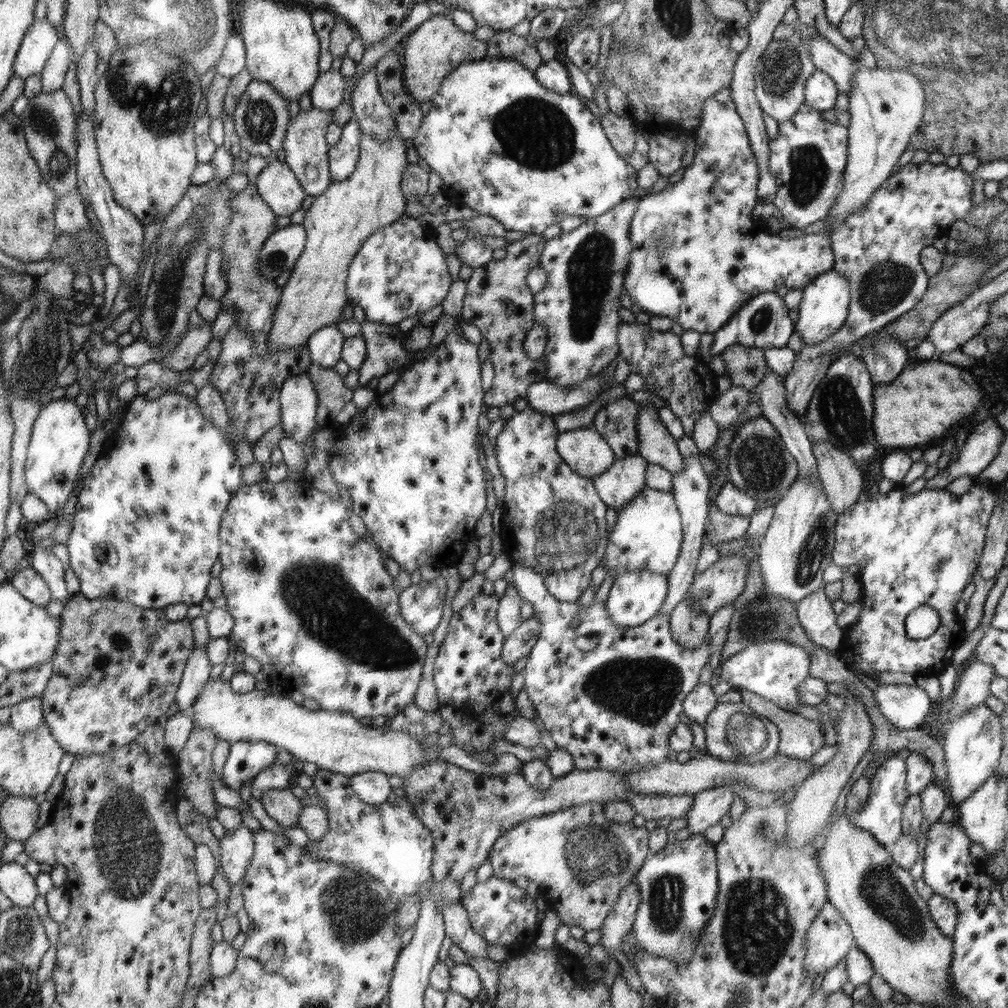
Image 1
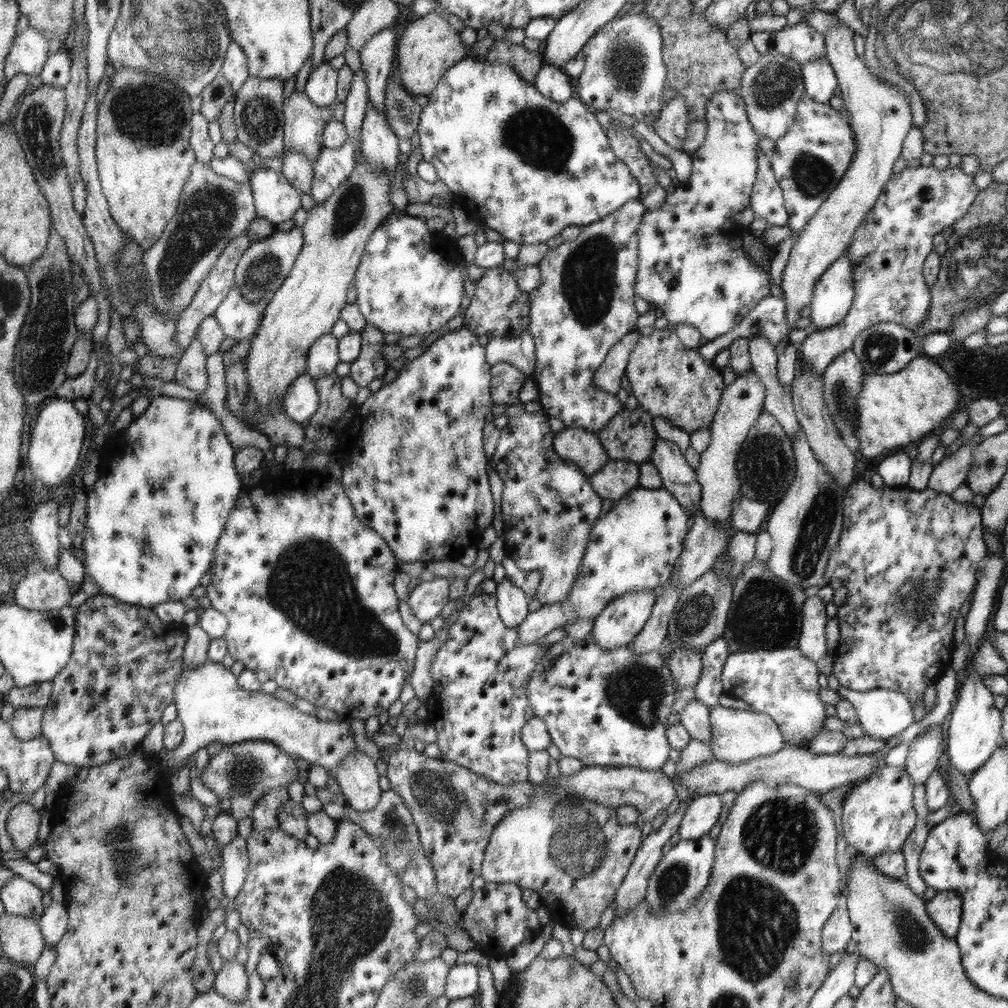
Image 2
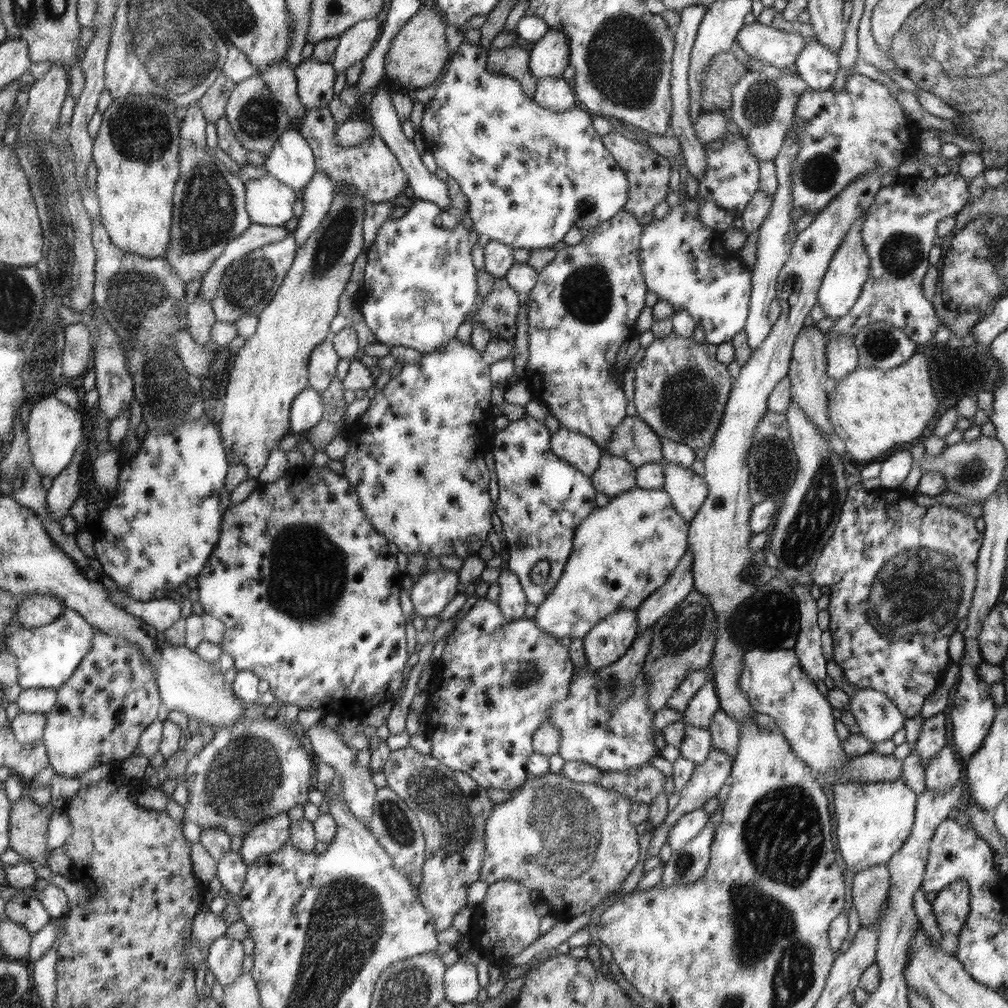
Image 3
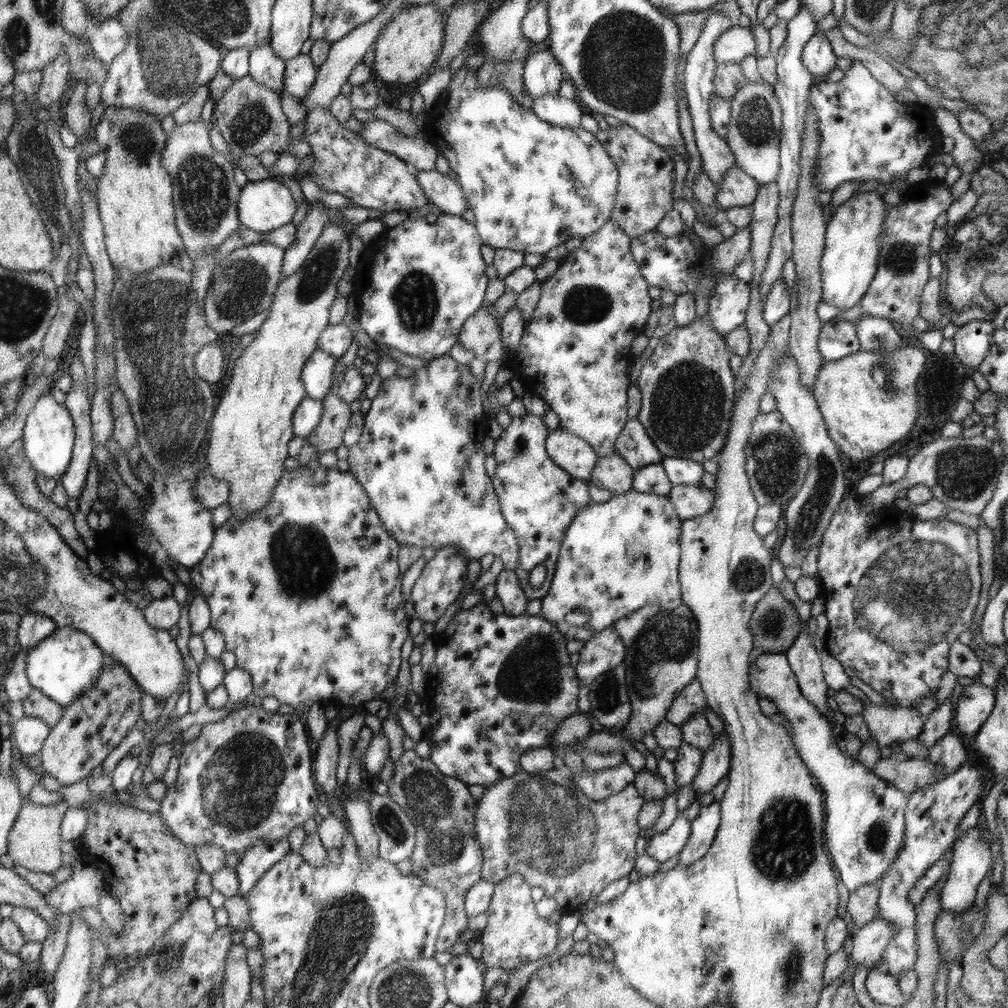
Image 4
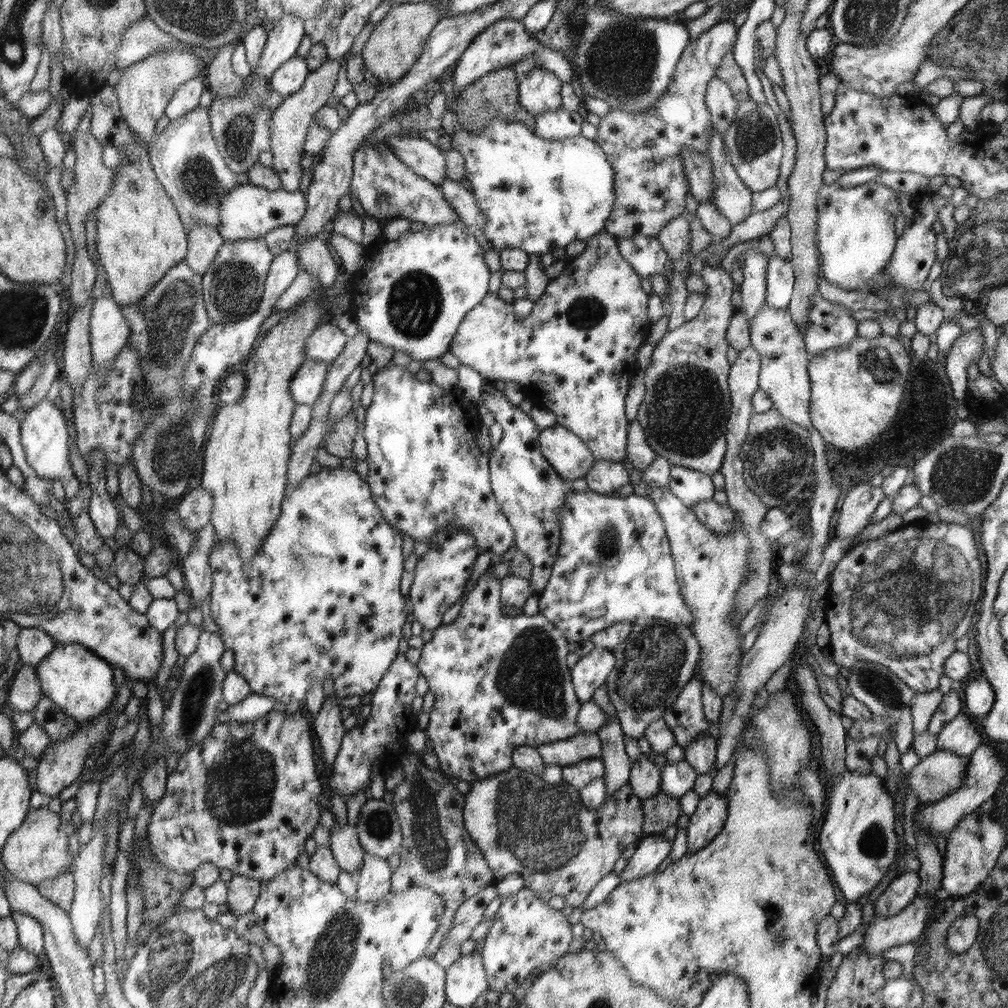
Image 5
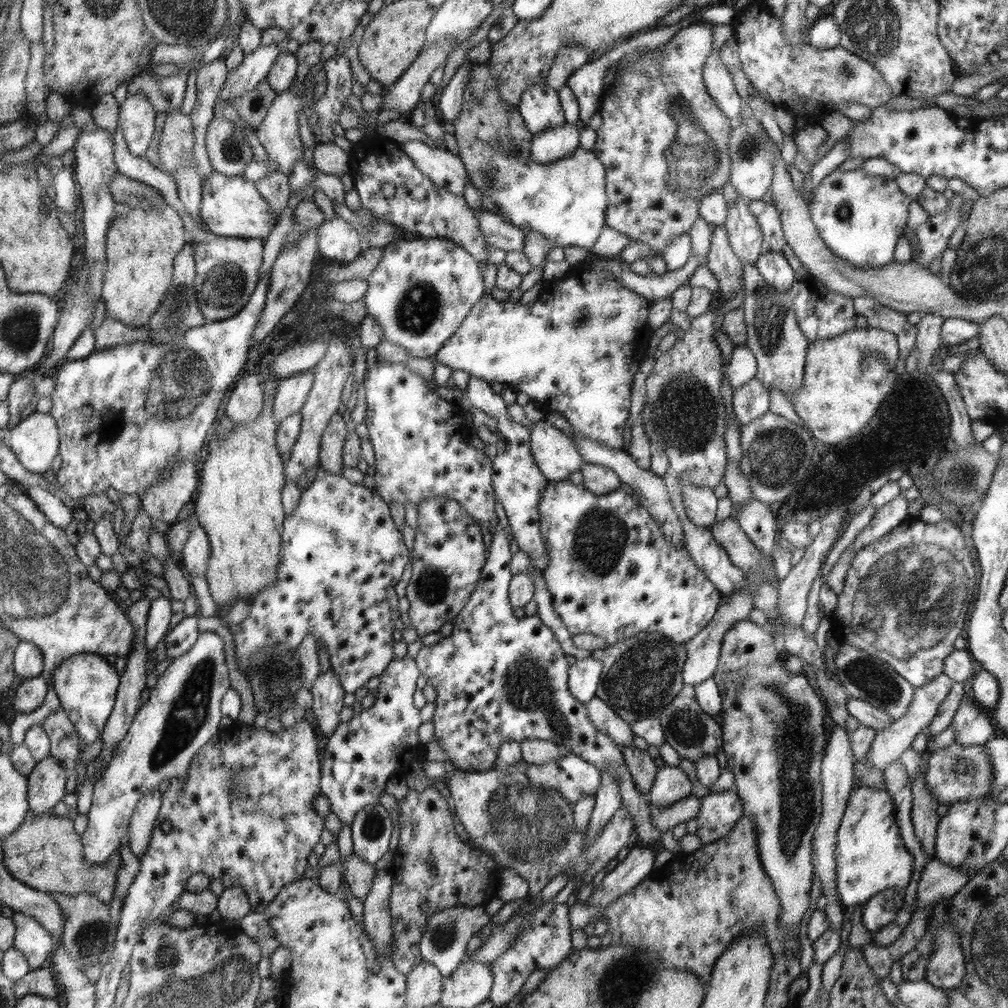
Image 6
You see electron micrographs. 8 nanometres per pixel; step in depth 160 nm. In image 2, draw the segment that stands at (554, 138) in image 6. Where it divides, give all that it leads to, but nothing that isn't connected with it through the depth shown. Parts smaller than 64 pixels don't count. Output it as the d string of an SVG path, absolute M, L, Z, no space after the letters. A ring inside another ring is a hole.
M551 65L542 66L534 77L533 85L540 94L552 102L566 102L576 95L572 78L562 68L558 69Z

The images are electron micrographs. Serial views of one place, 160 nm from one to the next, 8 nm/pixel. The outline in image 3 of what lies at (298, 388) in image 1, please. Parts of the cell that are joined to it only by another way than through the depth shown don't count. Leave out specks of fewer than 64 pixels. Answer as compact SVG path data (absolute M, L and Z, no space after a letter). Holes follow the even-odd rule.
M309 385L297 398L291 407L292 432L304 433L317 426L323 420L325 404L323 396Z

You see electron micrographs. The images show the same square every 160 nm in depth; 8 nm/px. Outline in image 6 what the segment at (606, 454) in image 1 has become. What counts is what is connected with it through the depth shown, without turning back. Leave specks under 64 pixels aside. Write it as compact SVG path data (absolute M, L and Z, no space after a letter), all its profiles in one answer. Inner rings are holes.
M546 420L535 422L532 425L529 447L534 463L536 463L546 481L564 482L564 480L569 480L573 472L580 471L581 465L586 464L586 461L582 460L579 450L576 448L575 442Z

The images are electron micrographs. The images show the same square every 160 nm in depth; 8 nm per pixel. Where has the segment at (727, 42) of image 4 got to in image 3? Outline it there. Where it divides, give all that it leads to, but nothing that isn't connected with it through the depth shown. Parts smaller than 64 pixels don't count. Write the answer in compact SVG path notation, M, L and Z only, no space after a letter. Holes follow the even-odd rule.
M755 22L746 24L735 41L750 59L784 70L795 66L796 58L800 56L802 48L810 44L811 38Z

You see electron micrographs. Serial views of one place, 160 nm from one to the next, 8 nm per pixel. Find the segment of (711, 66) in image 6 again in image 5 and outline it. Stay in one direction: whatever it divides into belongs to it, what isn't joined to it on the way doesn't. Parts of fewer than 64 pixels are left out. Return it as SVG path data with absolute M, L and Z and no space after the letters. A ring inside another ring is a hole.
M714 77L707 84L705 103L709 108L714 130L723 136L736 117L739 100L733 95L727 82Z

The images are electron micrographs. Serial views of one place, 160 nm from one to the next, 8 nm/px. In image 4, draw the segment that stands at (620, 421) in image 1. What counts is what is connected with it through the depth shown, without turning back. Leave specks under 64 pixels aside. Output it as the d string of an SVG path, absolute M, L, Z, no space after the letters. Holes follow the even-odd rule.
M628 419L620 436L616 439L616 454L635 471L648 464L658 464L663 455L654 446L644 425L636 419Z

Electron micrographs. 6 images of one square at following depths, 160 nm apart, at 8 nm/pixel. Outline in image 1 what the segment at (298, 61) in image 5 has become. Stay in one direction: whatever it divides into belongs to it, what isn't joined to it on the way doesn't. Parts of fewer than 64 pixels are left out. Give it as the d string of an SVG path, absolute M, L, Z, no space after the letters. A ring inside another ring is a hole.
M326 71L319 74L309 92L311 104L320 110L333 111L344 102L347 78L340 71Z

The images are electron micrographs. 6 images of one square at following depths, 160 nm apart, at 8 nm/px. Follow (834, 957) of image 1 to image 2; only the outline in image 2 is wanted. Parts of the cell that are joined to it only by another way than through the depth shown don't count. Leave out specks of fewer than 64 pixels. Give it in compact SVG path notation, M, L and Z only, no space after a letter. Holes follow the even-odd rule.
M842 906L837 907L822 929L822 952L830 955L845 953L851 942L852 931L849 912Z

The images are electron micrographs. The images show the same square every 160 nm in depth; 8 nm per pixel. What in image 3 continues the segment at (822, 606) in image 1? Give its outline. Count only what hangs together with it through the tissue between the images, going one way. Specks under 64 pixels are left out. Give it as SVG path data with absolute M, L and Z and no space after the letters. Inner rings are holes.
M794 585L792 592L798 599L799 631L795 640L794 650L802 670L810 680L818 682L827 676L827 661L822 655L820 636L822 630L818 627L817 600L811 596L808 585Z

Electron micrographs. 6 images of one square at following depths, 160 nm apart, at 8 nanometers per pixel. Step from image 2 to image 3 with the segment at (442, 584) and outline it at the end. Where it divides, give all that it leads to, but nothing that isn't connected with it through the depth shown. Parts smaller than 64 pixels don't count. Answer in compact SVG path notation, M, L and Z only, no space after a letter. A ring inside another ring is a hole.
M440 567L425 572L416 579L410 598L414 604L415 616L438 616L454 600L458 593L458 574L456 571Z

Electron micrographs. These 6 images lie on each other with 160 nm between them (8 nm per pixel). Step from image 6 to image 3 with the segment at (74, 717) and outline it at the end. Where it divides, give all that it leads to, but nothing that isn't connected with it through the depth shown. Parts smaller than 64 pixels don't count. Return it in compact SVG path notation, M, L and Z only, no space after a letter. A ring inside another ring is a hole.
M72 609L64 610L63 615L54 622L44 624L38 628L26 628L22 625L18 626L18 628L12 628L13 626L9 629L9 635L3 643L6 646L6 650L10 651L17 658L18 684L21 690L28 688L53 688L58 691L60 687L68 683L68 680L75 674L83 659L93 648L93 636L95 636L93 626L88 624L88 621L80 616L80 613L76 613Z

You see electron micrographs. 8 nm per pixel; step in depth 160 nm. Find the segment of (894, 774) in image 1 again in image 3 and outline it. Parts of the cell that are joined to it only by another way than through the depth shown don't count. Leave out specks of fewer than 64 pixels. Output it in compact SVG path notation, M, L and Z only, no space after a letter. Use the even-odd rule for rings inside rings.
M904 778L892 782L857 783L838 779L828 790L836 829L838 852L854 874L887 864L910 836L917 794Z

